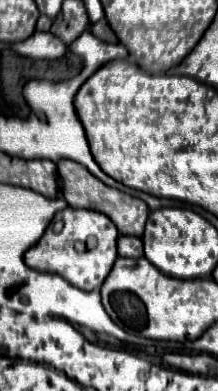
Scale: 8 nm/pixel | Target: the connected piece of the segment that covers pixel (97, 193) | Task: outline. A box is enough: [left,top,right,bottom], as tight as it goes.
[57,160,149,236]

